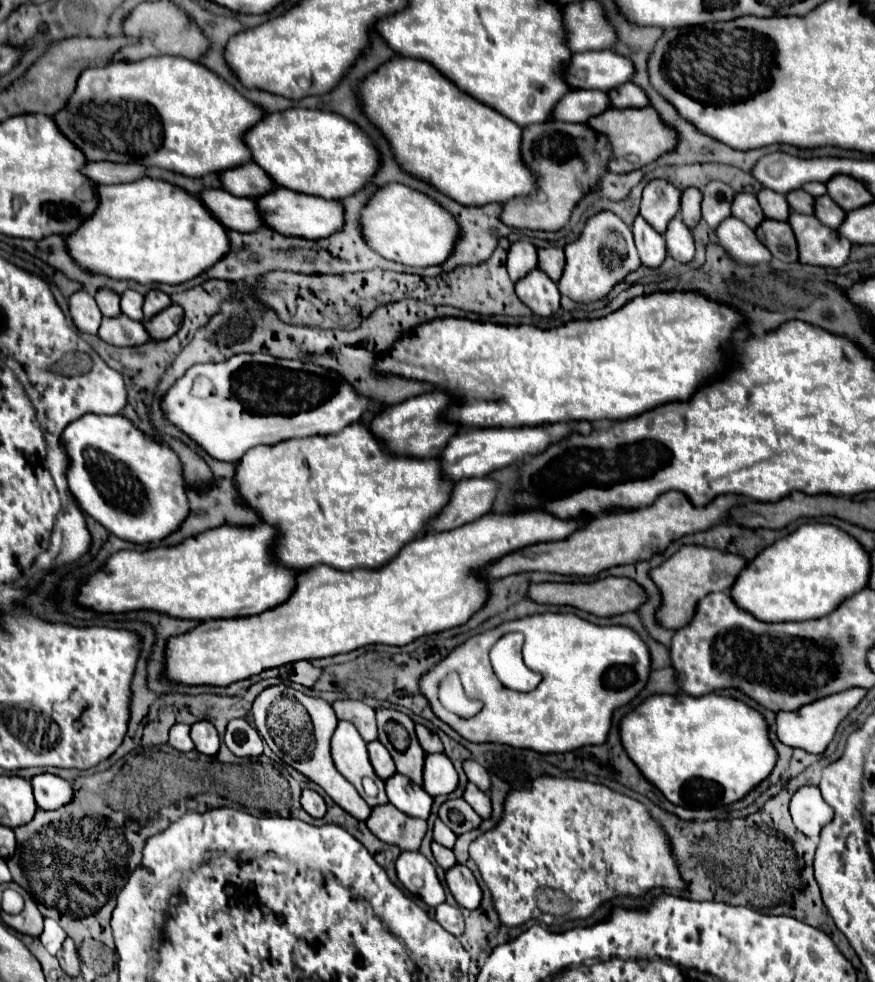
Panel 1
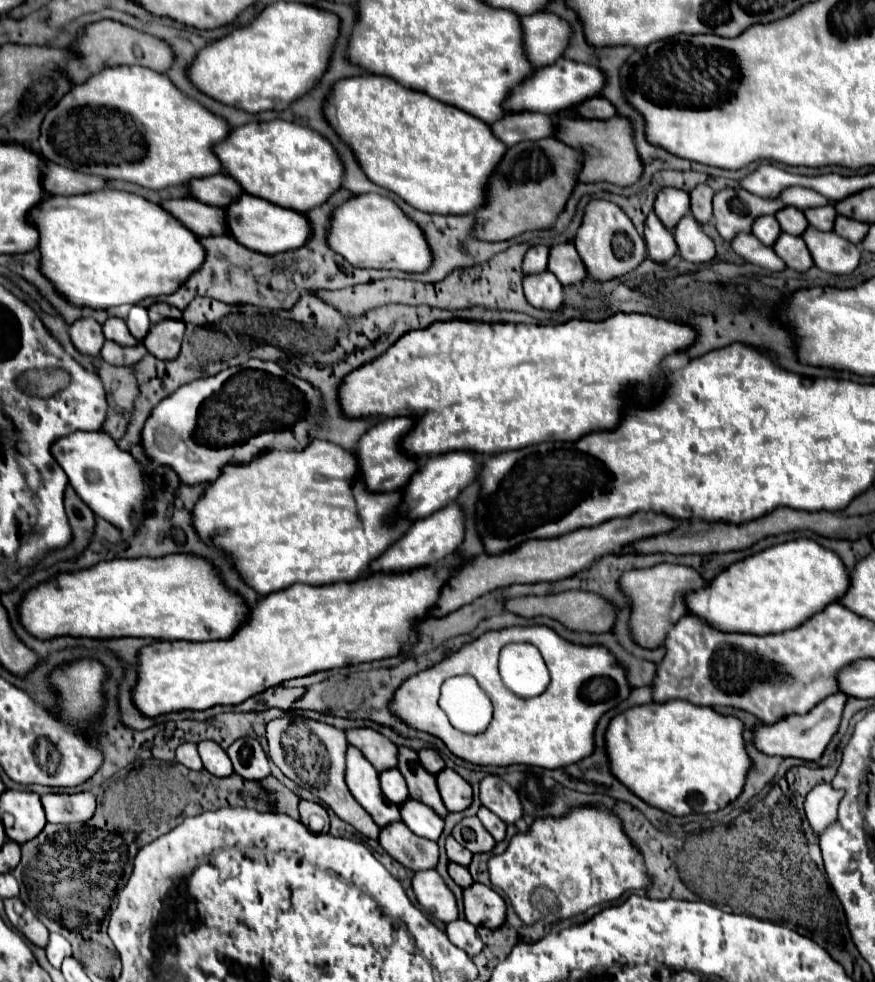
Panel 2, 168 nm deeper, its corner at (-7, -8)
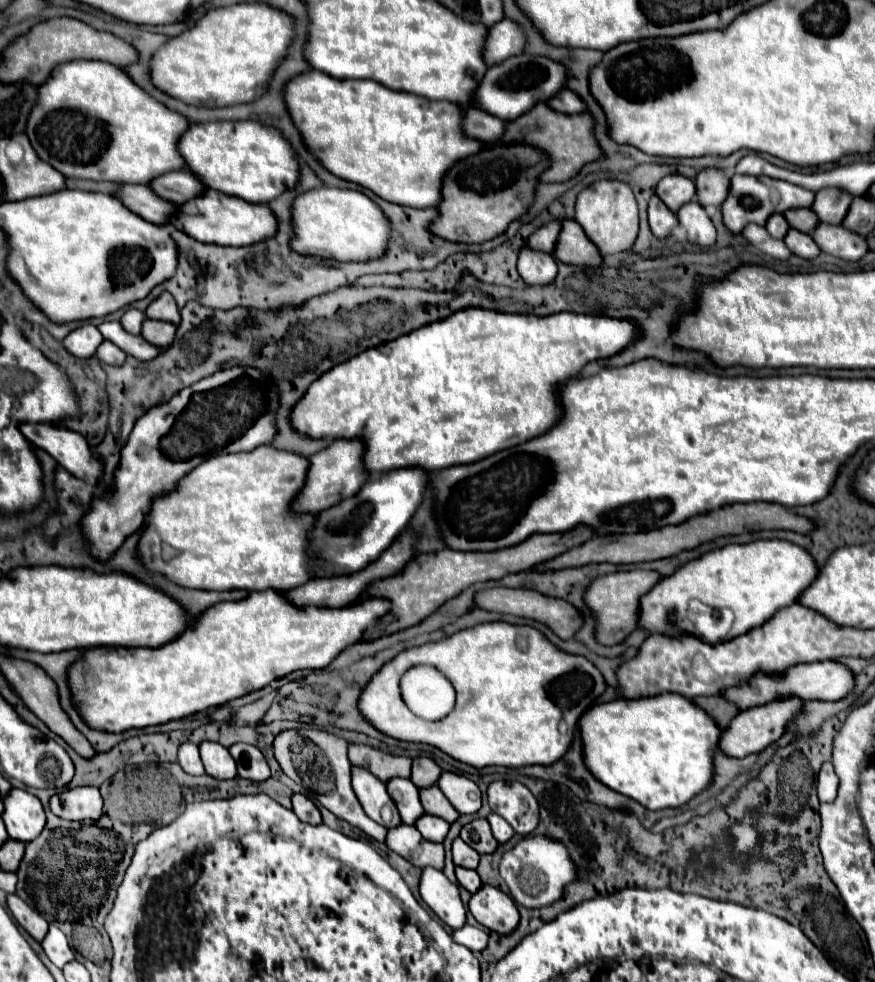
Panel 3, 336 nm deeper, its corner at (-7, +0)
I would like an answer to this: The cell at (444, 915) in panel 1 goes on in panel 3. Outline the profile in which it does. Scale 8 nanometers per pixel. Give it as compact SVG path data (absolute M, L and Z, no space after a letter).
M465 924L461 930L455 930L453 940L467 946L473 952L479 952L479 950L487 948L487 932L481 930L481 928L469 926L469 924Z

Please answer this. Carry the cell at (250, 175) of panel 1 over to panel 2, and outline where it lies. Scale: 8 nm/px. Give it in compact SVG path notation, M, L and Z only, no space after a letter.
M215 174L215 176L191 180L189 188L193 192L193 198L205 204L221 206L221 208L225 208L227 204L233 204L233 200L245 194L241 184L233 180L233 176L227 176L227 174Z

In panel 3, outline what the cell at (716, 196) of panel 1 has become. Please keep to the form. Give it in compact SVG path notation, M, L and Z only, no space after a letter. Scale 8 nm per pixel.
M735 174L731 178L729 196L723 202L723 220L725 220L725 226L733 234L739 234L751 222L755 222L759 226L765 226L767 218L775 212L783 214L791 208L809 208L813 204L813 198L815 198L815 194L811 190L789 184L785 180L775 180L775 178L769 178L769 176L741 176L741 174Z

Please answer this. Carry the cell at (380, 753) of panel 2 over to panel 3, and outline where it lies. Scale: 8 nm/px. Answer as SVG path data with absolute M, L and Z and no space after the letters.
M351 744L349 746L349 760L353 766L367 768L373 776L381 782L389 782L391 778L409 778L411 774L411 760L405 756L391 756L371 746Z

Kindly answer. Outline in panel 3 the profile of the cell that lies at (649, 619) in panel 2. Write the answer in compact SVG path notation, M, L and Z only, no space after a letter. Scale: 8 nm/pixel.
M631 570L631 572L613 572L607 576L595 578L585 590L585 604L595 618L595 638L603 646L613 646L623 642L637 628L637 610L639 598L649 592L659 582L657 572L649 570Z

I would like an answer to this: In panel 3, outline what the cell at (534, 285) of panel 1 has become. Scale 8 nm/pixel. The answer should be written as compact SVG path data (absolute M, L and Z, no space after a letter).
M523 246L523 252L519 252L517 270L527 284L551 284L557 276L557 262L547 252L537 252Z

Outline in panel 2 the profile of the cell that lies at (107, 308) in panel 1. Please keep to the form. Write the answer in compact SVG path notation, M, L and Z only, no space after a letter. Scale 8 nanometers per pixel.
M109 316L103 324L103 334L107 340L113 340L117 344L123 344L123 346L135 346L137 340L131 336L127 324L123 318L115 318L115 316Z

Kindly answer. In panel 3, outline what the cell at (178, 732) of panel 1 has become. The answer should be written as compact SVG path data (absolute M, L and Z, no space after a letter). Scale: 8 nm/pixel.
M181 744L179 746L179 760L177 760L179 764L181 764L181 768L187 772L187 774L191 774L191 776L201 776L201 774L205 774L205 770L203 770L203 762L201 762L201 758L199 758L199 748L195 746L195 744Z

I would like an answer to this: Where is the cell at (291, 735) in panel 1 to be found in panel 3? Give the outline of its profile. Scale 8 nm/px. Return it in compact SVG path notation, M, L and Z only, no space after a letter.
M287 730L275 738L273 752L275 752L275 758L281 766L281 770L295 784L303 786L311 800L319 802L321 806L325 806L329 812L333 812L337 818L349 822L351 826L357 826L359 830L363 830L367 836L375 838L377 842L385 842L387 830L381 824L373 822L363 812L363 808L351 788L351 762L347 758L347 742L343 738L337 738L323 730L309 732L309 736L305 738L295 730Z

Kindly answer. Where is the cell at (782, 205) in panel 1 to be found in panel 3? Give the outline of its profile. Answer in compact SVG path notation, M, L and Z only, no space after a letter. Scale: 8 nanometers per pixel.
M793 208L793 210L787 210L783 216L787 218L791 228L805 234L811 234L819 224L819 218L815 216L815 212L811 212L811 208Z

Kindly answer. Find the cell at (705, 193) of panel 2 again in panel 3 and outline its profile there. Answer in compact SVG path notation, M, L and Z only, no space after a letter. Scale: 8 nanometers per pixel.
M705 168L697 174L697 200L701 206L721 206L727 198L729 178L719 168Z

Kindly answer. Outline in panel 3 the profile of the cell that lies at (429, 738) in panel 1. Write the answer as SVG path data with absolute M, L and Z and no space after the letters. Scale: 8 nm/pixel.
M415 758L413 760L413 772L411 772L411 782L417 788L429 788L433 784L437 784L441 776L441 768L429 760L429 758Z

